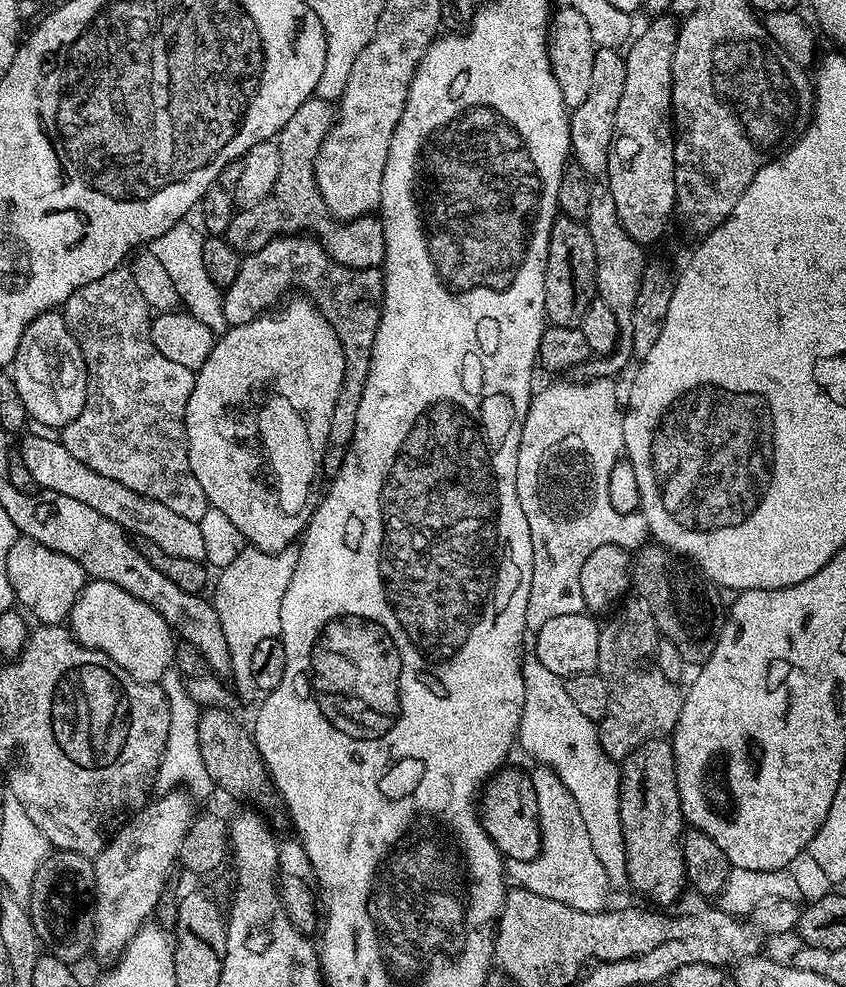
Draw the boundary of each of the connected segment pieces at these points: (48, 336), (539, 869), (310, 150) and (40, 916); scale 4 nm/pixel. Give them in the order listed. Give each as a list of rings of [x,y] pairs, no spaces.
[[[59,311],[43,312],[38,318],[34,318],[34,322],[30,322],[30,326],[26,326],[18,342],[18,350],[10,365],[10,371],[18,386],[18,394],[22,394],[22,402],[33,421],[37,420],[48,428],[63,430],[70,422],[74,422],[74,418],[78,418],[78,414],[82,414],[82,406],[86,402],[88,393],[86,362],[82,358],[82,350],[74,334],[70,334]]]
[[[536,766],[533,769],[530,775],[534,794],[538,794],[540,855],[534,860],[508,860],[507,879],[517,888],[525,888],[542,898],[554,898],[554,902],[562,902],[574,910],[605,911],[610,885],[602,862],[598,862],[598,854],[594,854],[578,802],[574,802],[574,796],[562,786],[562,778],[558,778],[552,768]]]
[[[313,98],[302,102],[302,106],[294,110],[290,122],[286,122],[279,136],[275,137],[282,163],[278,170],[278,182],[274,182],[274,190],[270,190],[270,194],[262,198],[262,202],[235,212],[230,226],[224,232],[223,237],[233,250],[241,254],[257,252],[275,236],[311,234],[326,250],[326,254],[330,254],[330,258],[334,258],[334,262],[342,266],[380,268],[383,265],[386,234],[384,222],[379,215],[369,214],[353,220],[338,220],[326,206],[318,190],[318,150],[335,122],[336,112],[327,100]]]
[[[53,851],[46,862],[38,866],[38,874],[34,874],[34,886],[26,907],[39,943],[63,964],[75,965],[75,960],[92,952],[95,895],[96,869],[93,861],[77,852]]]

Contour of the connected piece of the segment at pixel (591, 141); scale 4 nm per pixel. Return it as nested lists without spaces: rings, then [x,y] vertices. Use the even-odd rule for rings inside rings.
[[[597,48],[594,54],[594,82],[590,86],[590,94],[582,106],[571,109],[570,119],[572,126],[571,155],[581,170],[596,183],[590,188],[590,208],[586,223],[590,238],[594,238],[596,251],[596,291],[599,299],[614,310],[614,318],[618,318],[620,341],[616,349],[608,356],[596,356],[580,365],[578,372],[584,380],[602,380],[616,378],[616,375],[627,366],[628,360],[633,359],[632,347],[634,346],[634,302],[640,293],[642,278],[646,261],[645,249],[626,230],[622,230],[622,222],[618,218],[618,210],[614,208],[614,194],[606,182],[603,181],[608,174],[608,150],[612,147],[614,136],[614,118],[618,110],[618,102],[622,99],[622,90],[626,87],[626,66],[624,56],[614,48]]]

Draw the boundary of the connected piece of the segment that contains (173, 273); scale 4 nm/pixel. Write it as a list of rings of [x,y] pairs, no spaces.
[[[181,222],[170,226],[166,234],[158,234],[150,245],[150,251],[158,262],[162,262],[166,274],[170,274],[170,282],[174,282],[174,290],[178,290],[183,311],[189,316],[198,318],[202,326],[211,329],[214,334],[225,331],[224,311],[222,302],[224,301],[222,289],[214,282],[210,282],[210,274],[206,274],[206,265],[202,263],[202,246],[206,239],[205,233],[199,227],[196,228],[189,222]]]

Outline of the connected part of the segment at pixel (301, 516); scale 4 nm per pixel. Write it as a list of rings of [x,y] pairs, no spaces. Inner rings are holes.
[[[289,299],[288,308],[281,307],[275,314],[261,314],[242,326],[229,327],[210,350],[210,358],[206,358],[206,362],[196,372],[194,390],[190,394],[190,402],[186,402],[184,425],[188,439],[190,470],[194,470],[194,478],[198,478],[198,486],[202,486],[209,505],[222,510],[222,514],[226,514],[226,518],[234,522],[234,526],[240,531],[245,541],[251,547],[259,548],[261,552],[280,552],[284,548],[293,547],[298,537],[307,528],[308,520],[322,492],[320,476],[322,477],[324,467],[324,452],[328,449],[330,418],[334,414],[334,402],[338,398],[338,390],[342,390],[344,351],[338,342],[338,334],[334,334],[330,322],[326,322],[326,318],[317,310],[311,300],[296,299],[300,300],[290,301]]]

